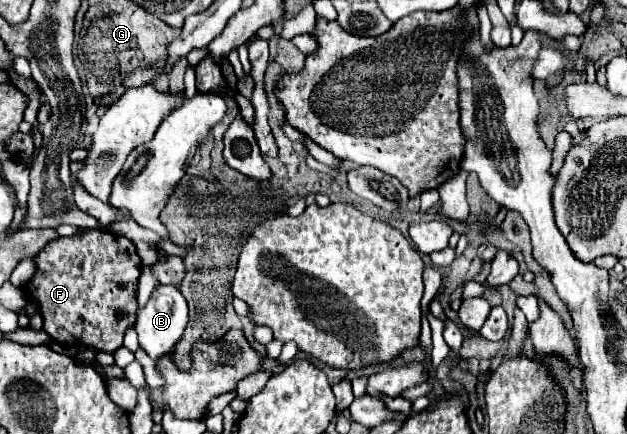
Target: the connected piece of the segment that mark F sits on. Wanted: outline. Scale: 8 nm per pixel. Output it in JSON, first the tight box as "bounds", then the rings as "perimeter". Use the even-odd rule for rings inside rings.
{"bounds":[23,228,157,352],"perimeter":[[[85,228],[81,234],[55,238],[35,256],[39,270],[23,290],[37,302],[29,300],[25,310],[33,316],[39,314],[41,306],[43,330],[61,346],[89,346],[115,352],[123,344],[125,330],[137,318],[135,290],[143,268],[141,260],[145,266],[151,266],[157,260],[157,250],[147,242],[137,242],[135,250],[131,240],[111,232]]]}

